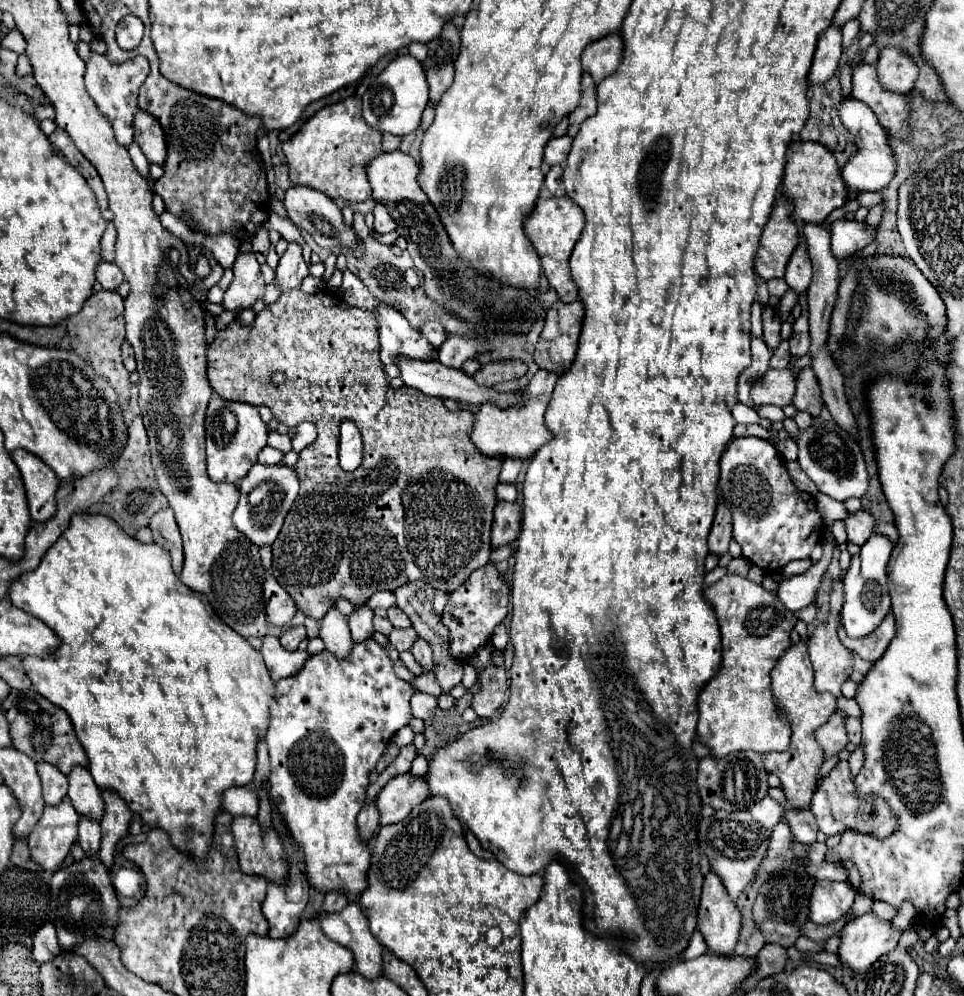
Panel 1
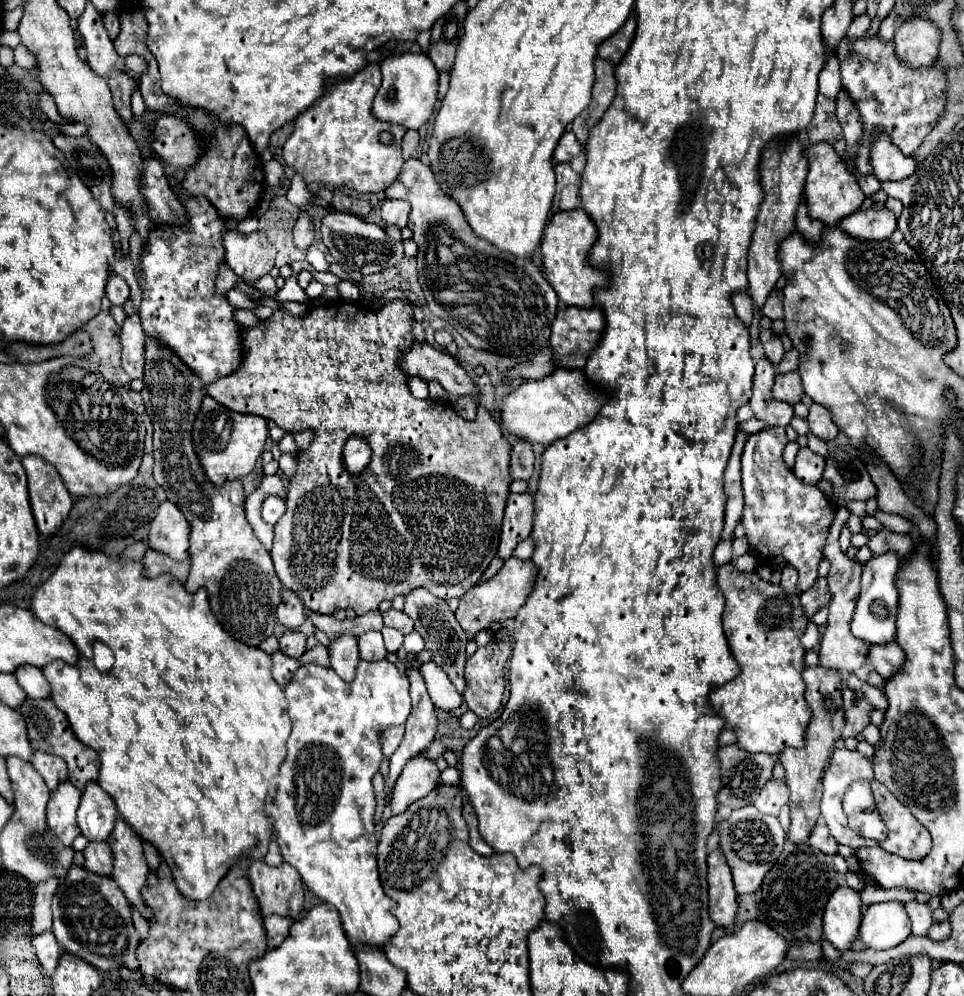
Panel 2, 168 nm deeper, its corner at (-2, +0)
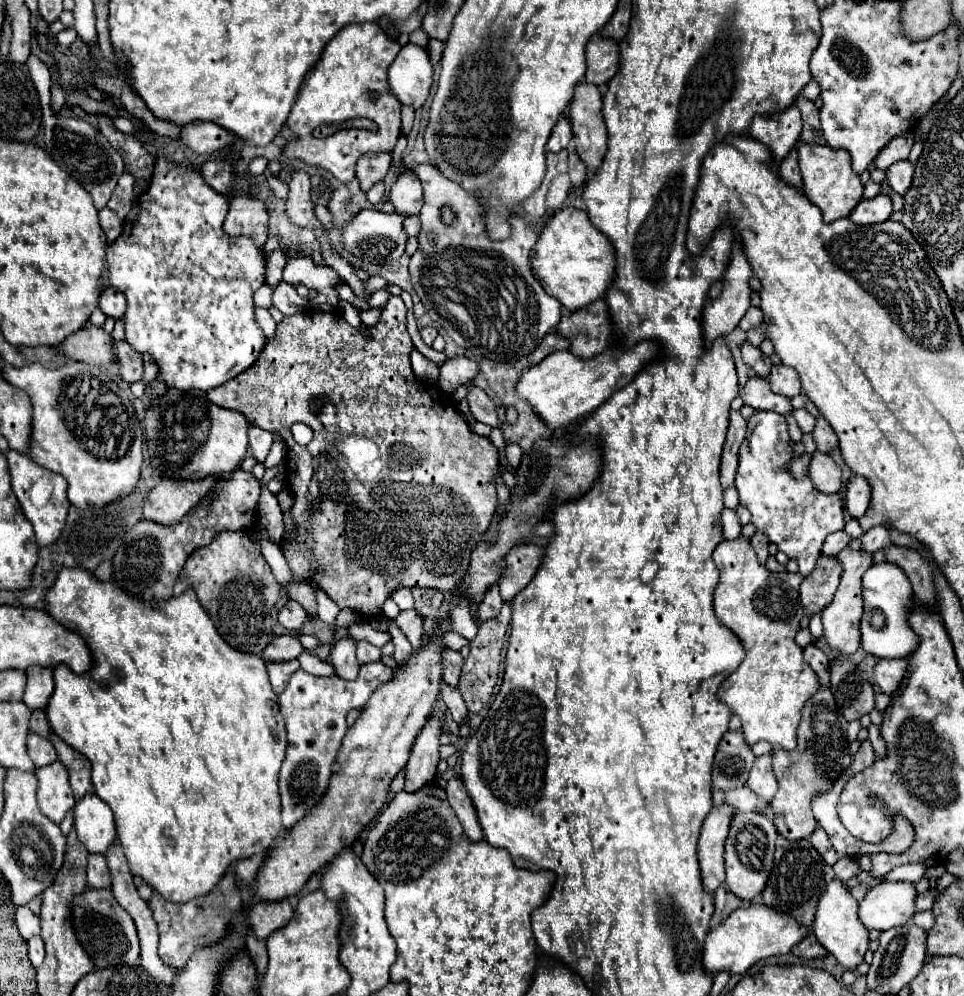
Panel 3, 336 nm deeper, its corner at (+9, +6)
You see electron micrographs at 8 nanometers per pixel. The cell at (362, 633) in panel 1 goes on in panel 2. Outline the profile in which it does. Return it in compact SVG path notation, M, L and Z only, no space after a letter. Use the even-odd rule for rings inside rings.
M368 631L362 637L358 637L358 645L360 645L360 657L364 661L380 661L380 659L386 657L386 647L384 647L382 633Z

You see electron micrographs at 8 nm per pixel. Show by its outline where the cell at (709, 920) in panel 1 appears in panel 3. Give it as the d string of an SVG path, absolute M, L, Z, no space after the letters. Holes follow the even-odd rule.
M723 803L719 809L711 809L699 837L699 865L701 865L701 881L707 893L715 893L725 881L723 867L723 843L729 829L729 819L733 815L733 807Z

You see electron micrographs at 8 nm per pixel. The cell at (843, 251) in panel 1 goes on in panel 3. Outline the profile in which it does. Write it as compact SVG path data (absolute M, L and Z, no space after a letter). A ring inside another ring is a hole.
M877 195L873 199L861 199L857 207L851 211L849 219L855 225L873 225L887 221L891 215L891 199L887 195Z

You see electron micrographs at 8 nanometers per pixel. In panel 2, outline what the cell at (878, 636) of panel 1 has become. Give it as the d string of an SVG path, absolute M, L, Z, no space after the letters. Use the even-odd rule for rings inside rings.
M890 643L890 645L872 645L868 657L870 657L874 669L884 679L892 677L892 673L896 673L900 669L900 665L904 663L904 651L896 643Z

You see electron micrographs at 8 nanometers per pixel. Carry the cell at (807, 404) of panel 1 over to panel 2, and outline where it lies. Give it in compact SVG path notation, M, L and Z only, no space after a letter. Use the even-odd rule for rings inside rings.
M812 405L810 407L810 415L808 415L808 425L810 425L810 433L816 435L822 441L832 441L838 437L840 429L836 427L836 423L832 421L830 413L822 407L822 405Z

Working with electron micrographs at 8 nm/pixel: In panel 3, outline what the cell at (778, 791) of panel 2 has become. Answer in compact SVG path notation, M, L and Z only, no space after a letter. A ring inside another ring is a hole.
M771 755L757 757L753 763L753 769L749 771L749 781L747 787L761 797L763 801L771 801L777 793L777 779L771 767Z

